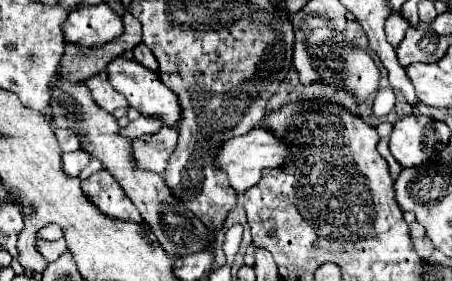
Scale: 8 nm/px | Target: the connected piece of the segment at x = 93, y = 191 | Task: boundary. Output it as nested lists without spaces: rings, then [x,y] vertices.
[[[99,170],[91,178],[83,180],[81,190],[83,194],[87,194],[87,198],[91,198],[91,202],[99,208],[101,214],[143,224],[139,210],[135,210],[135,204],[123,194],[123,188],[107,170]]]

